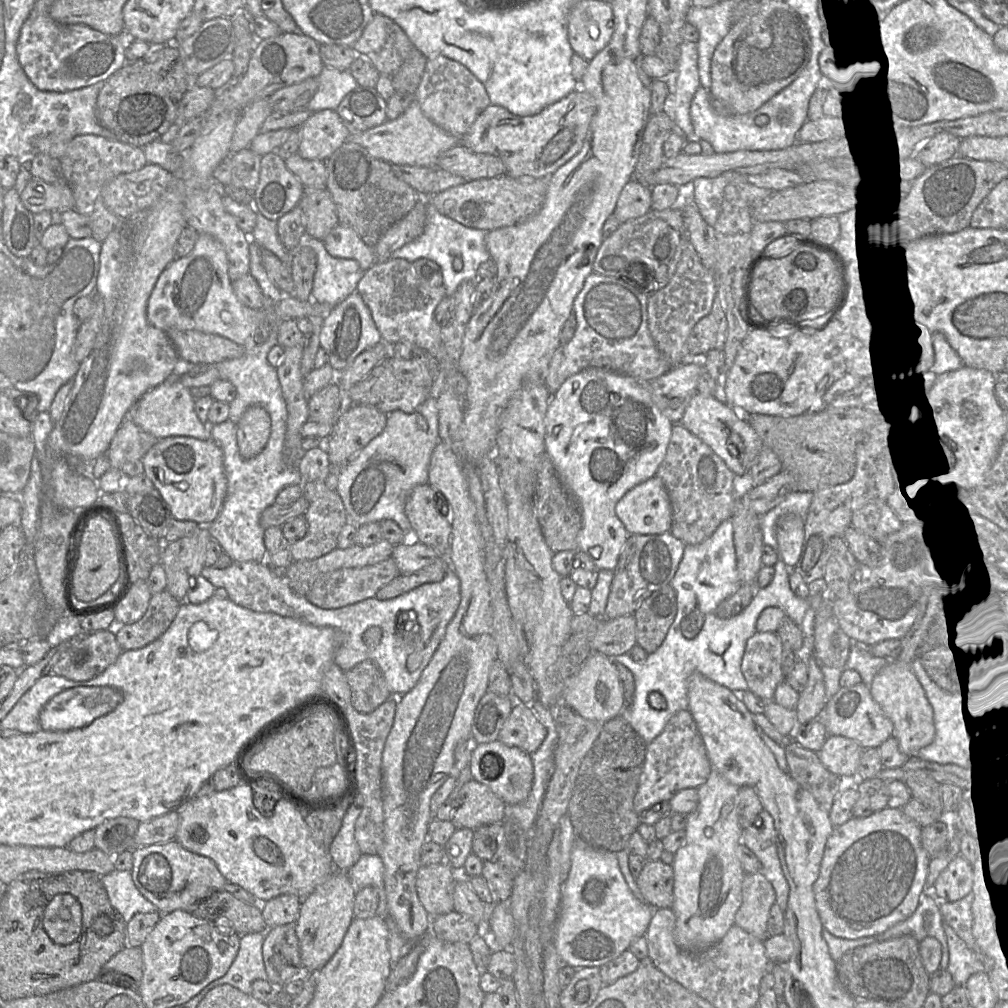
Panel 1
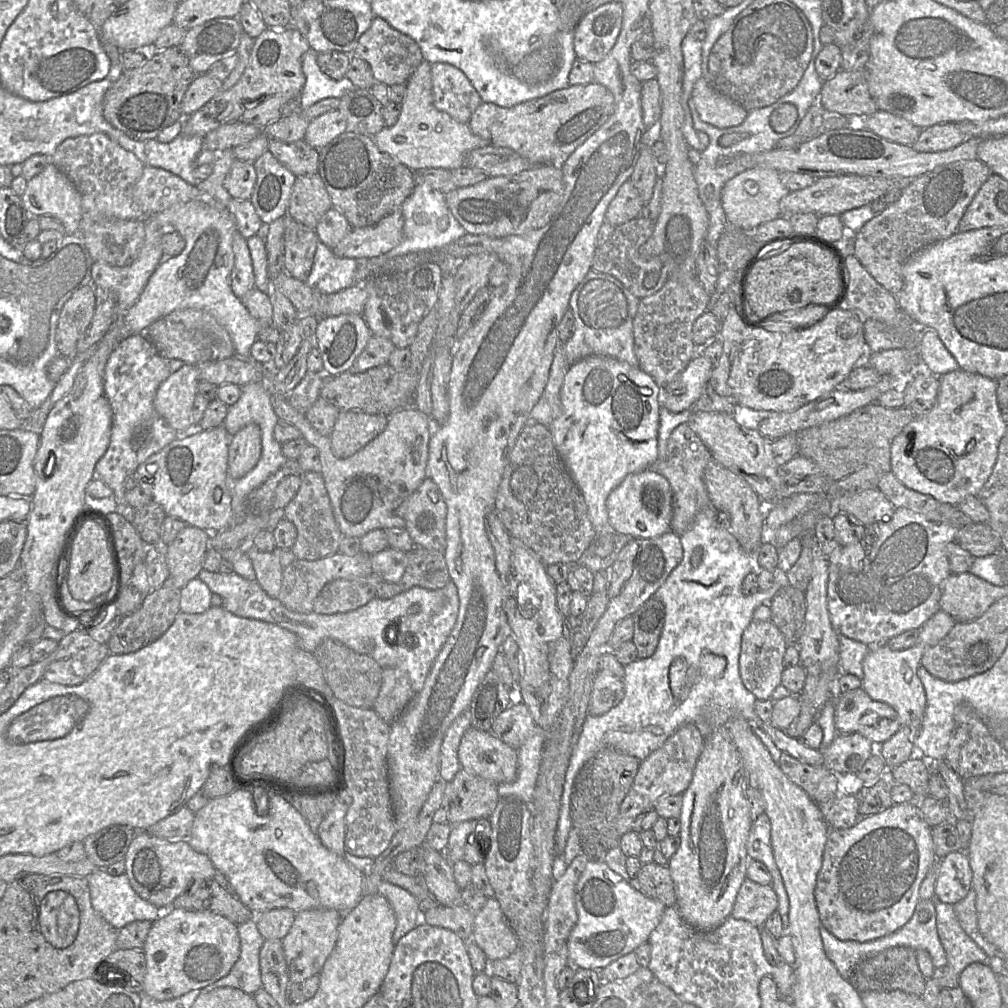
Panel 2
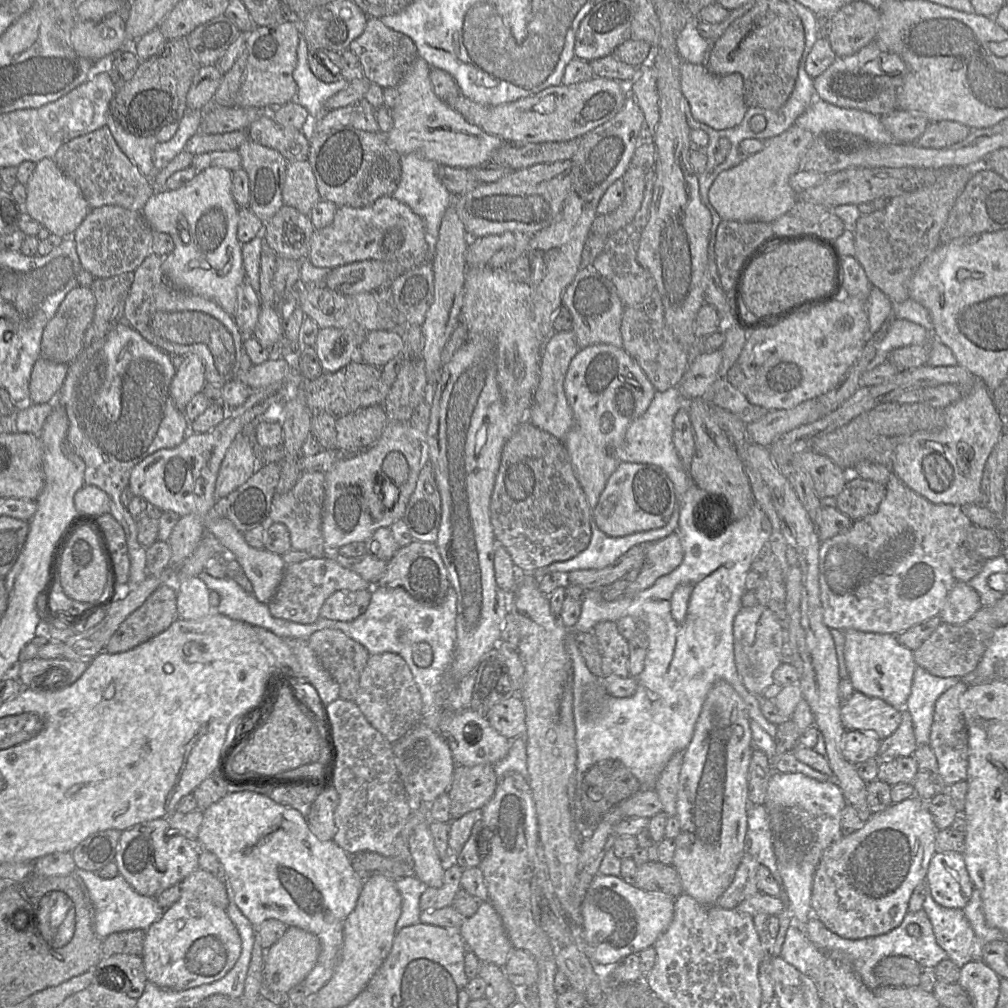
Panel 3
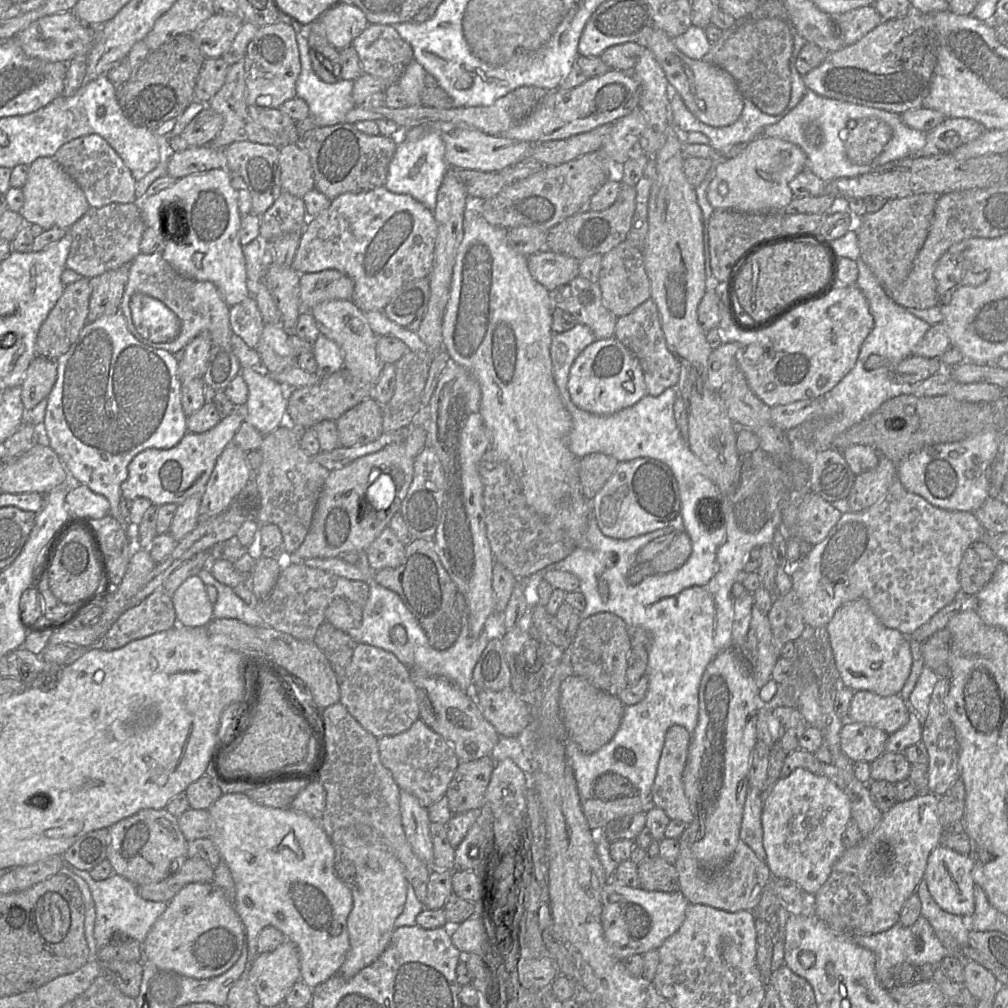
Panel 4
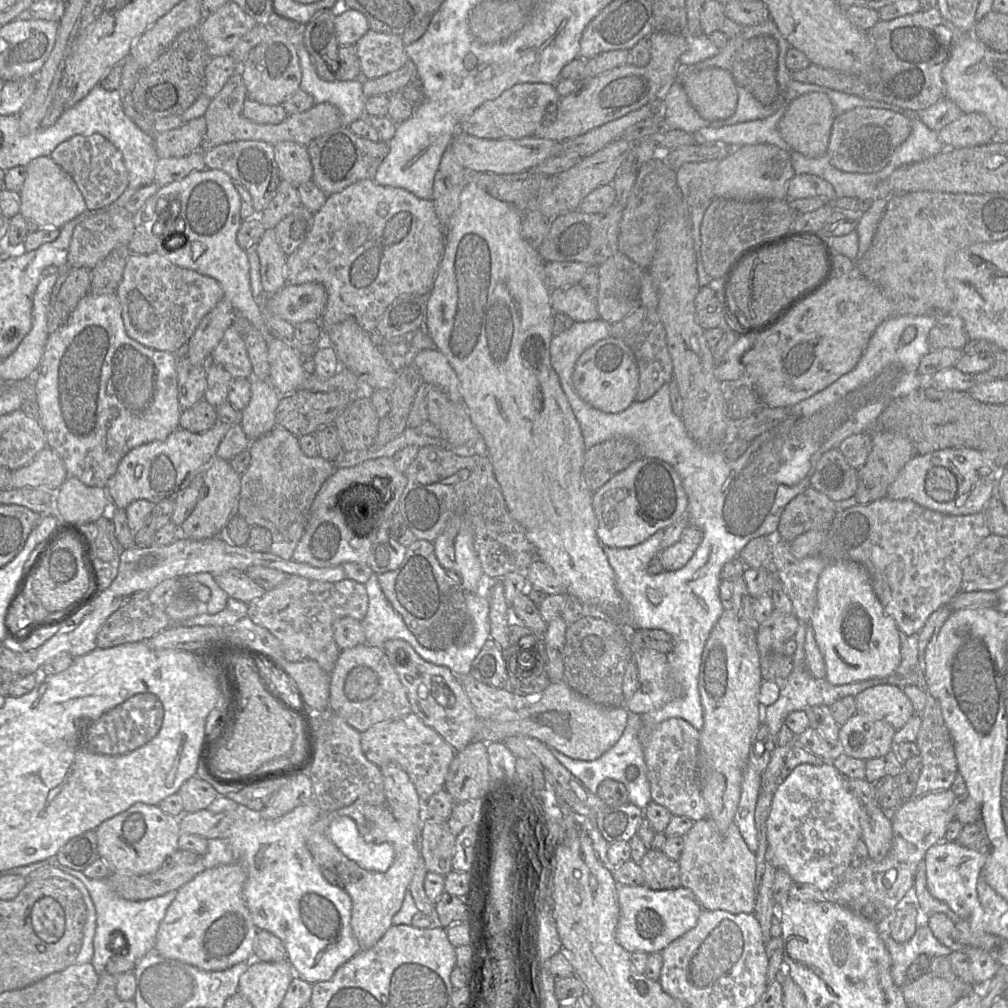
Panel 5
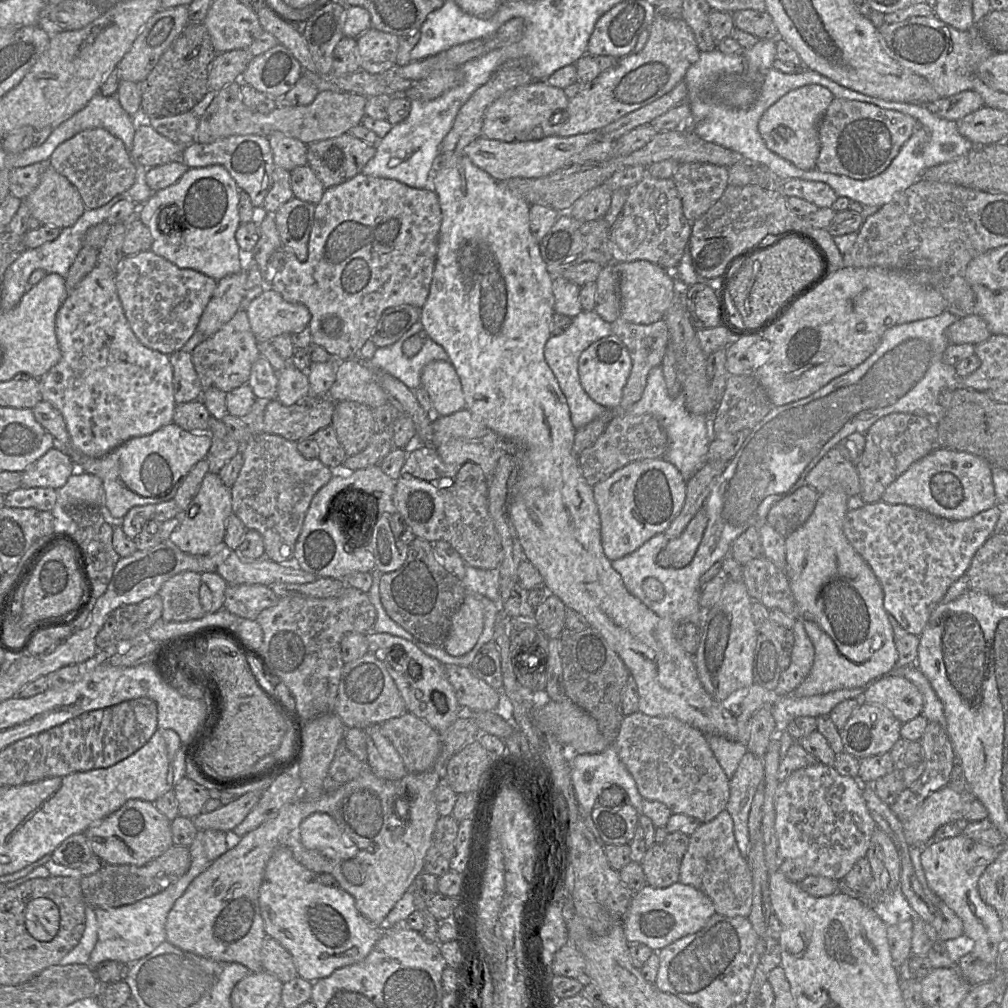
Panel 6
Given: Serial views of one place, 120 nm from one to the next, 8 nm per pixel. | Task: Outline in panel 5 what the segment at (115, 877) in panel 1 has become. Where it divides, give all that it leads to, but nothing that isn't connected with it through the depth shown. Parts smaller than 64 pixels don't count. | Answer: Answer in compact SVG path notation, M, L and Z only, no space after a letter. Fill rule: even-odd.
M56 859L51 864L59 870L79 879L88 889L97 912L96 931L94 935L94 955L91 961L97 974L106 972L106 963L114 955L123 952L115 949L124 948L128 939L128 957L139 961L146 954L155 952L156 935L166 911L177 895L177 890L167 892L155 898L142 901L130 901L119 897L109 886L106 879L91 879L83 871L77 871L60 864ZM123 943L123 944L122 944ZM111 944L111 947L110 947ZM118 944L118 945L114 945Z

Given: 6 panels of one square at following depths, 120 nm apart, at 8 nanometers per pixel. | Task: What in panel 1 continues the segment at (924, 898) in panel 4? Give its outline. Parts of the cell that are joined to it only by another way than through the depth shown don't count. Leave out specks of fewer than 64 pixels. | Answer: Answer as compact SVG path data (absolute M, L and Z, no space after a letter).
M943 919L942 926L949 948L949 964L947 970L951 974L956 986L965 986L971 975L978 972L985 972L986 968L977 958L976 954Z

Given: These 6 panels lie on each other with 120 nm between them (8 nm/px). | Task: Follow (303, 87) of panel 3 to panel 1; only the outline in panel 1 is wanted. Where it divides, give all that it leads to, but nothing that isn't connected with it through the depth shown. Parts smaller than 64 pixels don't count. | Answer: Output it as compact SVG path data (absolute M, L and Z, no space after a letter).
M328 66L323 67L317 79L318 89L306 106L311 113L324 109L335 111L342 99L358 85L349 70L340 71Z

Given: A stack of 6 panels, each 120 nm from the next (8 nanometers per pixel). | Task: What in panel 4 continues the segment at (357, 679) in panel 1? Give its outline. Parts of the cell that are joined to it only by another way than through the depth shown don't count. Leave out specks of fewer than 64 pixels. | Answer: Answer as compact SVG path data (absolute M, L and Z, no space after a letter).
M328 622L318 627L313 641L329 661L339 685L345 678L346 668L358 643Z

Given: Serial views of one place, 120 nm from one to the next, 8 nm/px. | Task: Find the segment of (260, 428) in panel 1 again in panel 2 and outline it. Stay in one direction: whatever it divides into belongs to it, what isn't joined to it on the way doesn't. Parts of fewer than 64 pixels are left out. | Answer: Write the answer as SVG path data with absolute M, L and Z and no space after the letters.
M251 423L231 436L228 446L228 476L235 480L245 476L257 464L262 451L261 429Z

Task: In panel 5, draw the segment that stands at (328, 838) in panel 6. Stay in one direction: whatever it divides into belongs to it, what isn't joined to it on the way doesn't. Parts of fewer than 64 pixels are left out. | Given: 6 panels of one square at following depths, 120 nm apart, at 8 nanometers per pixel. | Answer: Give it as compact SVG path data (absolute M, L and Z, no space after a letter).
M349 817L334 819L327 829L327 837L352 861L359 860L360 847L369 845L360 835L354 820Z

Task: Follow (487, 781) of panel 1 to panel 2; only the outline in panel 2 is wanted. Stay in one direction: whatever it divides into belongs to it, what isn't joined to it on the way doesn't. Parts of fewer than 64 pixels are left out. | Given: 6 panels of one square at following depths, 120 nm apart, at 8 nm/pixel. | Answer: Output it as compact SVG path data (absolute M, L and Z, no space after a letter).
M470 727L464 733L458 759L465 771L493 781L511 783L517 776L517 751L491 731Z

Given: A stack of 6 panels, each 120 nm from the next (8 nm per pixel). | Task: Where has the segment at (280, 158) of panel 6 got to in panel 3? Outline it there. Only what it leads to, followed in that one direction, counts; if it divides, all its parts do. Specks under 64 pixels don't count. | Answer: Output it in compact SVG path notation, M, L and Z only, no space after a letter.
M308 159L288 162L283 186L284 205L309 215L320 200L314 173Z

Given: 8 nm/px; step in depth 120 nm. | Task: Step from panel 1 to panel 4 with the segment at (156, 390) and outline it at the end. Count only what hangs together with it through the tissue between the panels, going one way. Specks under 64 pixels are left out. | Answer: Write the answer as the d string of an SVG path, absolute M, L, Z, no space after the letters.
M202 332L193 338L184 348L182 360L178 363L181 383L202 378L206 369L211 348L208 332Z

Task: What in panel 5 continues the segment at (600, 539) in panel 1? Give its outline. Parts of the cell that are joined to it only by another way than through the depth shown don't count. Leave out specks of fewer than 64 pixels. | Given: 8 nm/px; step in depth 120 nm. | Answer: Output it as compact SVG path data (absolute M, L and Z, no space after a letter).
M612 336L586 349L578 358L572 375L578 396L606 413L622 412L635 401L638 379L638 367L632 350L623 341Z

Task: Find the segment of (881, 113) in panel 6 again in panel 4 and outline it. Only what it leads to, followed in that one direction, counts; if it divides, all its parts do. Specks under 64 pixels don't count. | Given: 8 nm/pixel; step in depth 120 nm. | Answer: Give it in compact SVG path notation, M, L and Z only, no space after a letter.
M874 117L850 120L847 129L846 154L848 159L857 165L871 163L892 137L891 127Z

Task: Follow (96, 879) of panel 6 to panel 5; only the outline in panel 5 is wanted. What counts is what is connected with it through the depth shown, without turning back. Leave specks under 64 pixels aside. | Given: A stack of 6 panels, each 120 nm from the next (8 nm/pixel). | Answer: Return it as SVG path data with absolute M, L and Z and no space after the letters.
M179 849L170 855L155 872L137 875L126 871L111 871L105 879L119 897L130 901L142 901L178 890L204 870L202 855Z

